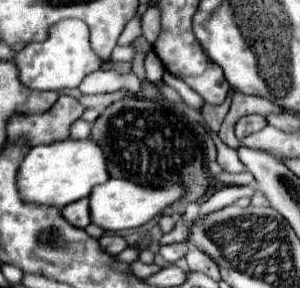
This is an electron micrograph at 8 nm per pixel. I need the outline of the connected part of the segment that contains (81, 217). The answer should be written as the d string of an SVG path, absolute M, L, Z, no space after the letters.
M82 198L78 202L72 202L62 208L62 216L76 228L86 228L90 224L90 214L88 214L88 198Z

